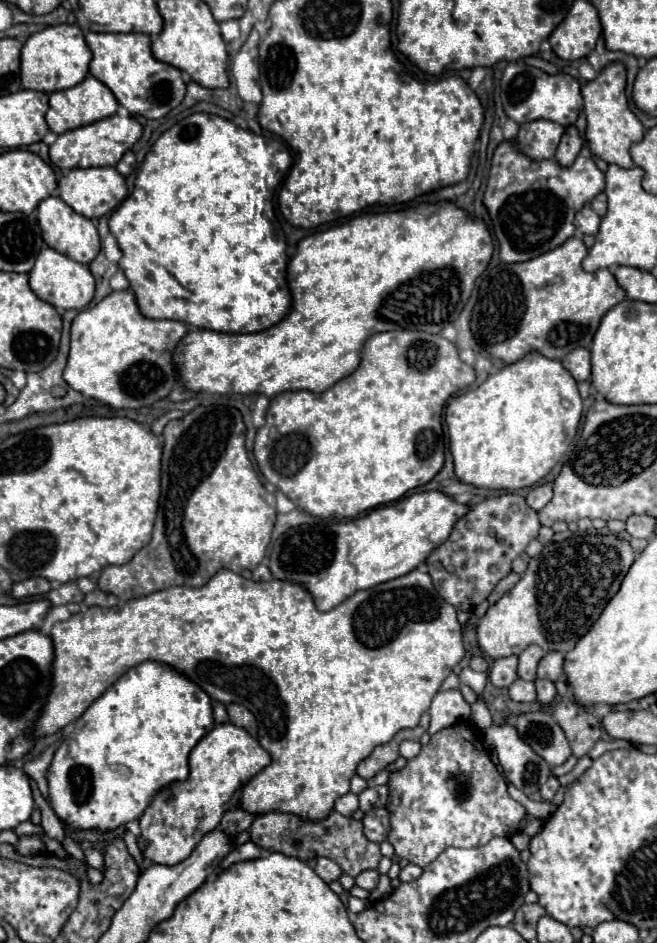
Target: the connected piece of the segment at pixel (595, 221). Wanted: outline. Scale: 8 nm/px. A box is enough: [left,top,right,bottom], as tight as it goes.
[576,205,600,235]

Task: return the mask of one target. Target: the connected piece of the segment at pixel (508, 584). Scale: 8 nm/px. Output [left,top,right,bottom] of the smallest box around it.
[496,573,520,597]

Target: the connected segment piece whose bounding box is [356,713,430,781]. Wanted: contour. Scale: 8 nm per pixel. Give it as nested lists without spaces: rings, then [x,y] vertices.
[[[424,713],[422,715],[422,719],[420,719],[420,725],[418,727],[414,727],[414,729],[402,729],[400,733],[396,733],[394,737],[392,737],[392,741],[388,741],[388,743],[384,743],[384,745],[378,745],[372,753],[370,753],[370,757],[366,757],[360,765],[358,765],[358,775],[362,777],[362,779],[372,779],[378,771],[382,771],[388,763],[392,763],[392,761],[396,761],[398,759],[398,745],[404,741],[404,739],[414,739],[414,741],[418,741],[420,737],[422,737],[422,733],[424,731],[428,731],[428,723],[430,723],[430,717],[428,717],[428,713]]]

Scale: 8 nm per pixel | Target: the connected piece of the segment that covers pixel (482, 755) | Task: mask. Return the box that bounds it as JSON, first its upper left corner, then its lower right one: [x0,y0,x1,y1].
[388,721,526,867]

